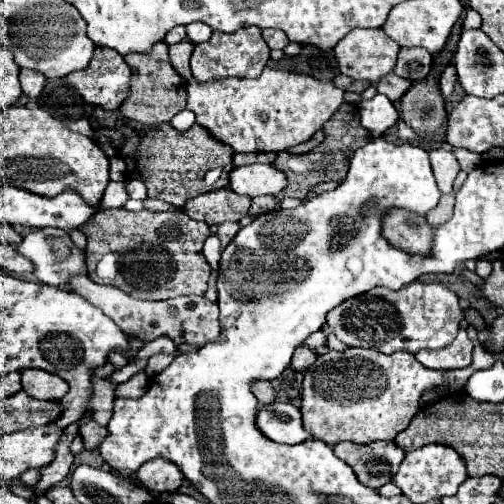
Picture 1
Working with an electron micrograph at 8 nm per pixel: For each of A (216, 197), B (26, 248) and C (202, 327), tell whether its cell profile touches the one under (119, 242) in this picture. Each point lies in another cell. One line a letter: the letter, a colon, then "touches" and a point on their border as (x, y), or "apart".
A: touches (195, 219)
B: touches (85, 260)
C: touches (153, 300)

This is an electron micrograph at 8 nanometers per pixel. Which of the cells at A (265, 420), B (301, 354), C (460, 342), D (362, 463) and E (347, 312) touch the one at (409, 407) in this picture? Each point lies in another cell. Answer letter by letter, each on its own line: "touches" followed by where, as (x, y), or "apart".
A: touches (302, 422)
B: touches (310, 365)
C: touches (429, 367)
D: touches (363, 444)
E: touches (382, 351)

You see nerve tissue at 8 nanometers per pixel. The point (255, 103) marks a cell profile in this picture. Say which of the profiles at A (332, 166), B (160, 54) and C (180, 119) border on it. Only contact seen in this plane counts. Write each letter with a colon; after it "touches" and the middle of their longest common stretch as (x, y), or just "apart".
A: touches (332, 114)
B: touches (186, 95)
C: touches (192, 112)

